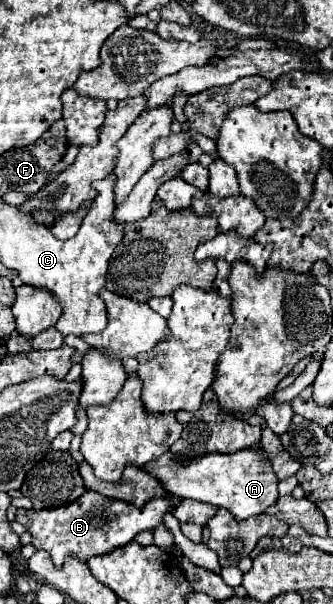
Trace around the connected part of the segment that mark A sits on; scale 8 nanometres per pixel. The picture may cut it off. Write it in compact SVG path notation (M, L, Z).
M242 449L230 455L202 455L202 459L192 459L188 463L182 463L180 459L170 459L170 453L166 453L154 463L148 463L144 471L166 485L166 491L170 491L172 495L224 507L234 515L234 519L260 515L278 501L278 477L274 475L270 459L262 455L260 449Z

